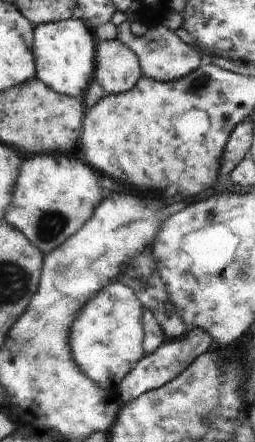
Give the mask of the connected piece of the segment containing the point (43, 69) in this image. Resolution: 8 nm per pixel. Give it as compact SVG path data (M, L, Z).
M80 17L60 22L39 24L36 29L33 53L36 58L36 78L49 88L65 96L81 96L93 78L93 58L96 58L95 44L91 32L85 28Z

